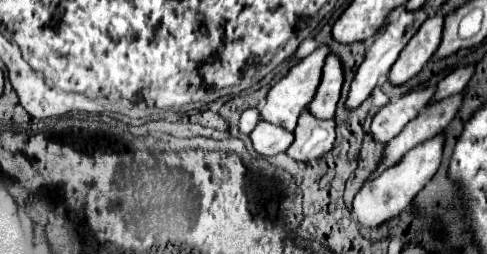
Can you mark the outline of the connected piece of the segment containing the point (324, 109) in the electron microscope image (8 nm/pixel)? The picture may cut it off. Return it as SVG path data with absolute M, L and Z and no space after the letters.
M330 55L326 59L324 65L324 73L322 73L322 83L314 95L314 101L308 105L308 111L314 117L320 119L330 119L334 117L338 99L340 99L340 91L342 91L342 83L344 83L344 69L342 69L342 61L338 55Z

